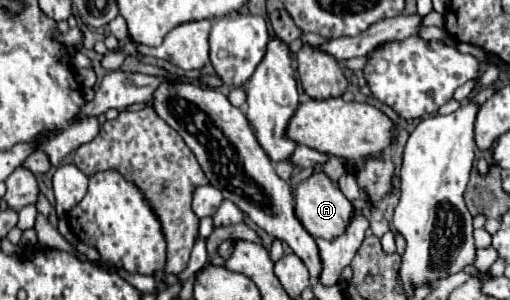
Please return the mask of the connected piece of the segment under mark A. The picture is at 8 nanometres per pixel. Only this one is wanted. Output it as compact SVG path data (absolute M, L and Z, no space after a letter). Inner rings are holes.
M324 173L312 175L306 181L302 181L294 189L294 201L296 201L296 215L302 221L302 225L306 227L306 231L312 237L322 237L322 239L336 239L336 237L344 235L346 227L350 225L354 211L356 211L354 205L338 189L338 183L330 181Z

